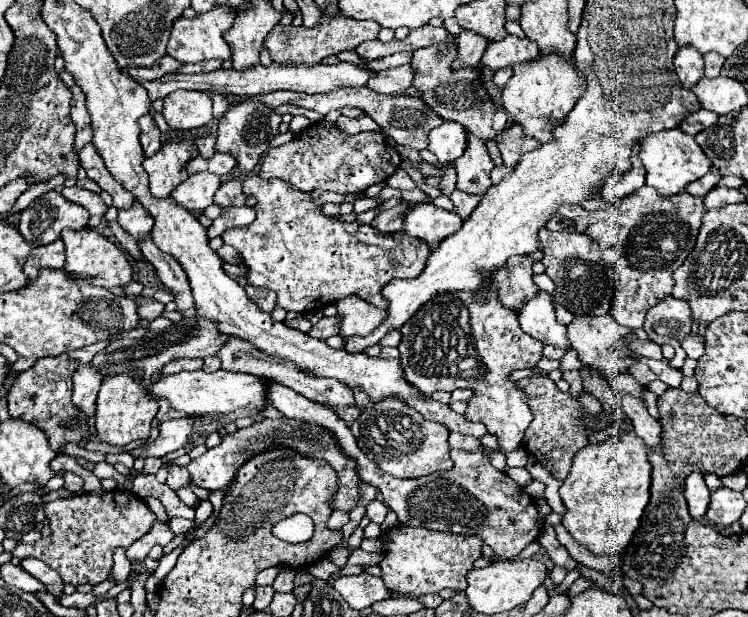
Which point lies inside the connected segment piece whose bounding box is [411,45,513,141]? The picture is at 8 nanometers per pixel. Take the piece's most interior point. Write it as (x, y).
(458, 95)

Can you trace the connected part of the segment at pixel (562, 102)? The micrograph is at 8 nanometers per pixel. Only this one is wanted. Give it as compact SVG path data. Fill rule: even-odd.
M549 55L537 57L529 61L529 65L517 65L517 69L513 69L513 77L503 89L501 101L503 109L513 117L517 125L523 127L527 137L545 143L553 139L551 121L561 119L561 111L573 109L577 97L581 95L581 89L585 89L585 85L583 77L575 71L575 65L559 59L557 55Z

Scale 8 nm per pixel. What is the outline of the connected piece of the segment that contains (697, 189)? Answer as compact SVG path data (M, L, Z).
M707 173L705 177L689 183L689 185L685 187L685 193L689 193L691 197L705 197L705 193L709 193L709 191L717 185L719 179L721 179L721 177L717 177L717 175L713 175L713 173Z

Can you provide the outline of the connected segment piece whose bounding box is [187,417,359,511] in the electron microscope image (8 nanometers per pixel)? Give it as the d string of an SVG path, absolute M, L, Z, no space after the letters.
M263 419L259 423L253 423L247 429L237 429L235 433L227 435L221 439L219 447L207 449L205 455L201 455L199 459L193 459L187 465L187 471L191 473L191 481L203 489L215 491L215 489L223 489L227 487L227 483L233 479L235 471L239 469L239 465L243 465L249 457L263 453L265 449L273 449L277 445L287 445L297 449L299 453L305 453L309 457L315 459L325 459L339 475L339 491L335 497L335 509L347 509L351 511L357 501L359 501L359 477L353 469L353 461L345 461L345 457L341 457L341 449L337 451L337 441L333 441L331 433L325 433L325 429L317 429L315 425L301 425L301 421L293 421L293 419Z

